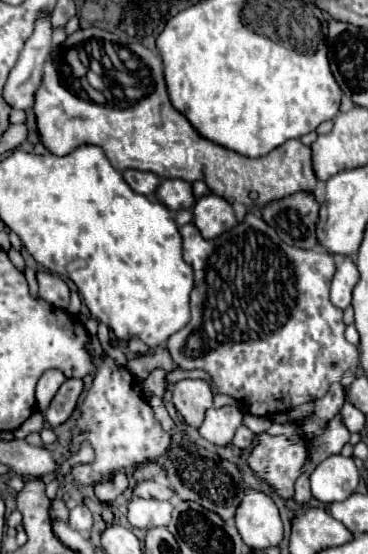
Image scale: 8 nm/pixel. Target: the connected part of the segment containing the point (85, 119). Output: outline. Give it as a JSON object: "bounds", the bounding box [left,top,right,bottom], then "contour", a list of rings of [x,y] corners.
{"bounds":[35,43,317,209],"contour":[[[137,43],[133,51],[145,67],[149,67],[145,91],[151,93],[127,109],[113,109],[75,95],[71,83],[73,71],[65,57],[51,57],[45,63],[43,85],[35,95],[35,115],[41,141],[53,155],[69,155],[81,145],[97,145],[117,171],[139,169],[151,171],[161,179],[183,179],[189,183],[201,179],[213,193],[225,197],[229,203],[243,203],[247,209],[259,209],[299,191],[313,193],[317,189],[313,151],[309,145],[303,145],[299,139],[289,139],[269,155],[251,159],[205,139],[189,119],[171,105],[161,57],[143,45],[137,47]]]}

